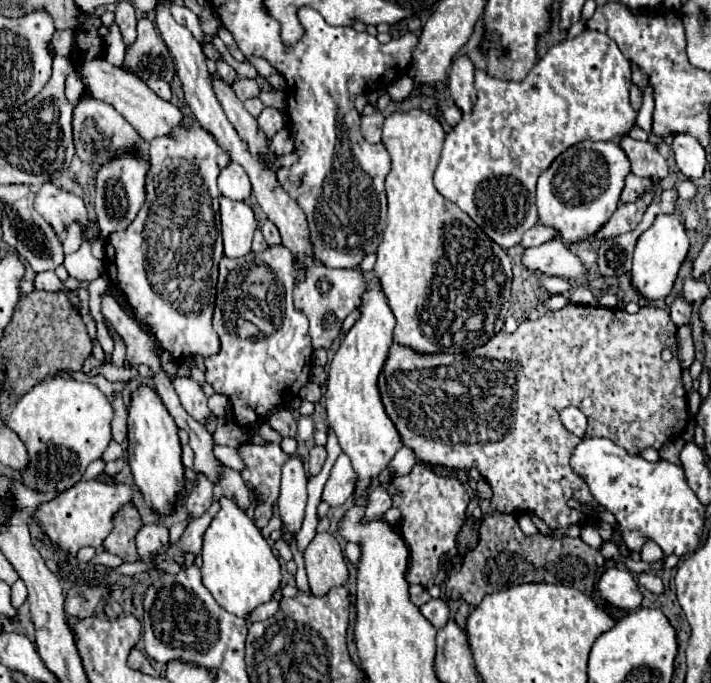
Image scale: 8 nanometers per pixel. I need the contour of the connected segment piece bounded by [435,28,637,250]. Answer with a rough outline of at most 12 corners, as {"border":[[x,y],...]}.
{"border":[[585,28],[523,82],[475,72],[435,188],[503,250],[535,182],[637,110],[617,44]]}

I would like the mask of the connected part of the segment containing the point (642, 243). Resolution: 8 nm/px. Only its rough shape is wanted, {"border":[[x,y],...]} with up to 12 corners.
{"border":[[659,214],[637,240],[633,286],[665,298],[689,252],[679,214]]}

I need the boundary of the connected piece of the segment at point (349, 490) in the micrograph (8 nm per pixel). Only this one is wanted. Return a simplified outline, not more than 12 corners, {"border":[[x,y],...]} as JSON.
{"border":[[341,454],[323,490],[331,506],[343,504],[357,486],[349,456]]}

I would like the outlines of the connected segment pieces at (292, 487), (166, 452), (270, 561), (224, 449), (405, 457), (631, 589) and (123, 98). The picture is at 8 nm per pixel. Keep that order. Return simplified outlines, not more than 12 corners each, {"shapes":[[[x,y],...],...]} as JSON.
{"shapes":[[[303,458],[283,464],[277,500],[281,522],[291,534],[301,528],[307,504]],[[161,396],[129,404],[129,464],[143,498],[169,514],[183,490],[179,428]],[[233,500],[205,532],[203,586],[247,618],[281,588],[281,564]],[[213,444],[213,454],[225,466],[245,470],[235,448]],[[401,448],[393,460],[393,474],[405,474],[417,458]],[[609,568],[599,592],[609,604],[637,610],[643,600],[633,576]],[[105,58],[75,64],[85,92],[151,142],[181,124],[177,106]]]}

